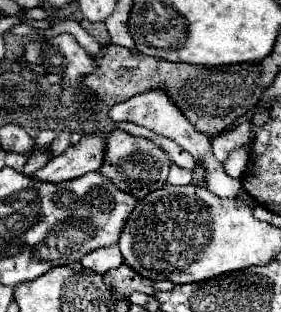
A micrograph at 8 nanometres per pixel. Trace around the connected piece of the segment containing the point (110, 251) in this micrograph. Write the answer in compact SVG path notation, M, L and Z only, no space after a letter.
M111 244L107 248L97 248L93 252L89 252L83 260L81 260L83 268L89 268L93 272L105 274L111 268L119 268L119 264L123 264L123 256L119 252L119 246Z

